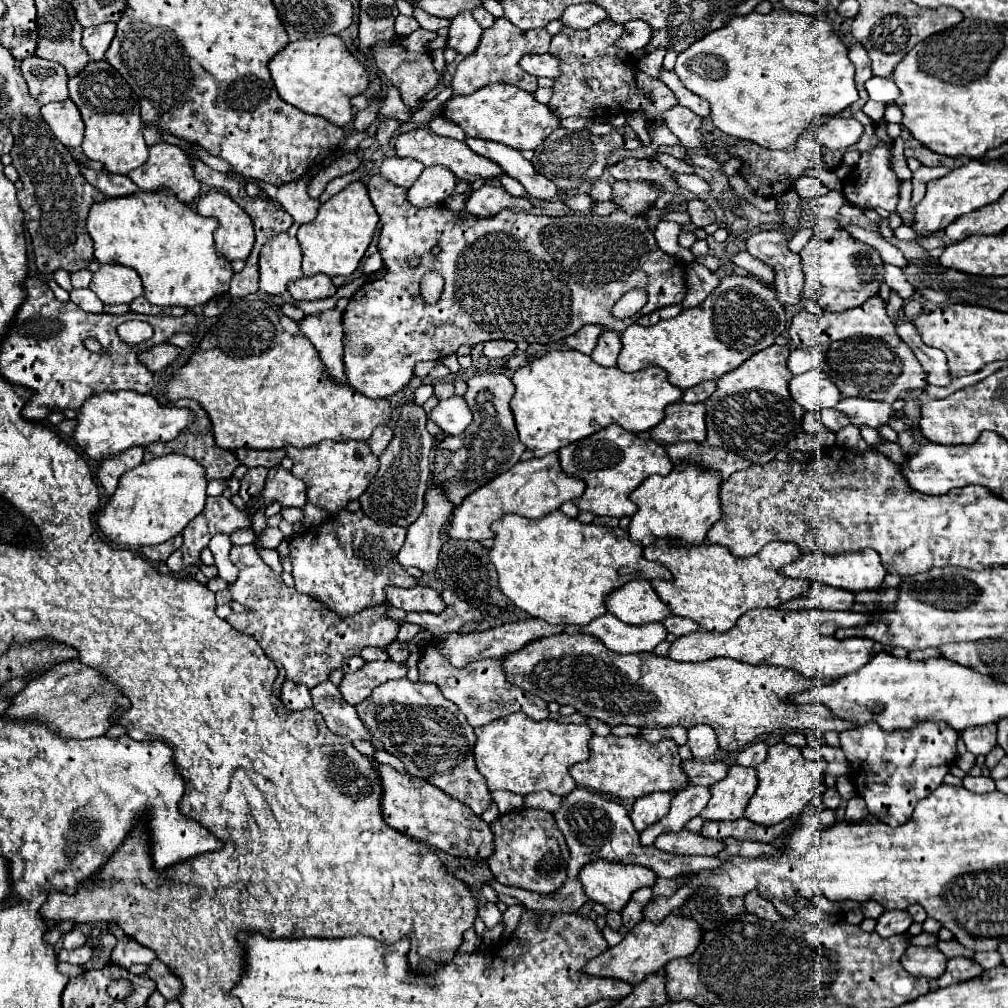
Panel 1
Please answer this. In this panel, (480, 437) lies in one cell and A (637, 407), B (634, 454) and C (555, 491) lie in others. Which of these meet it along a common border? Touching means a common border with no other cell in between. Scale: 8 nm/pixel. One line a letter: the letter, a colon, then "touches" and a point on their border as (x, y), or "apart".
A: touches (514, 415)
B: apart
C: touches (486, 482)

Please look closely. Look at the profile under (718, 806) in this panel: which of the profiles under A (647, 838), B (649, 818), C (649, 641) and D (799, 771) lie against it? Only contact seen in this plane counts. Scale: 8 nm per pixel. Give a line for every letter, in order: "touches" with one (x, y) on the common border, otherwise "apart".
A: touches (708, 801)
B: apart
C: apart
D: touches (754, 791)

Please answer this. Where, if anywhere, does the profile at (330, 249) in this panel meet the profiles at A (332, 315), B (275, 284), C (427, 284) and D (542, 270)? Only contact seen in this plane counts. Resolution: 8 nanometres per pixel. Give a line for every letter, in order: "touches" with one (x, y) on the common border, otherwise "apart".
A: apart
B: touches (301, 255)
C: apart
D: touches (372, 203)

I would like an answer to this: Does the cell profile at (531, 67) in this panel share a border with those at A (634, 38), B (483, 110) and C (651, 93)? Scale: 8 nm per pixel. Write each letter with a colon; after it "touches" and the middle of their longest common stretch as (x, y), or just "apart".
A: apart
B: apart
C: touches (559, 61)

